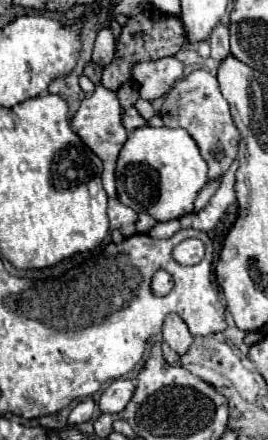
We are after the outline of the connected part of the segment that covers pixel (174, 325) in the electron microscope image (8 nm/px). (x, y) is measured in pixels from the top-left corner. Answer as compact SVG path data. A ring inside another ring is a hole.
M168 315L166 323L164 323L164 341L178 355L184 355L190 349L192 335L190 335L186 323L178 315Z

